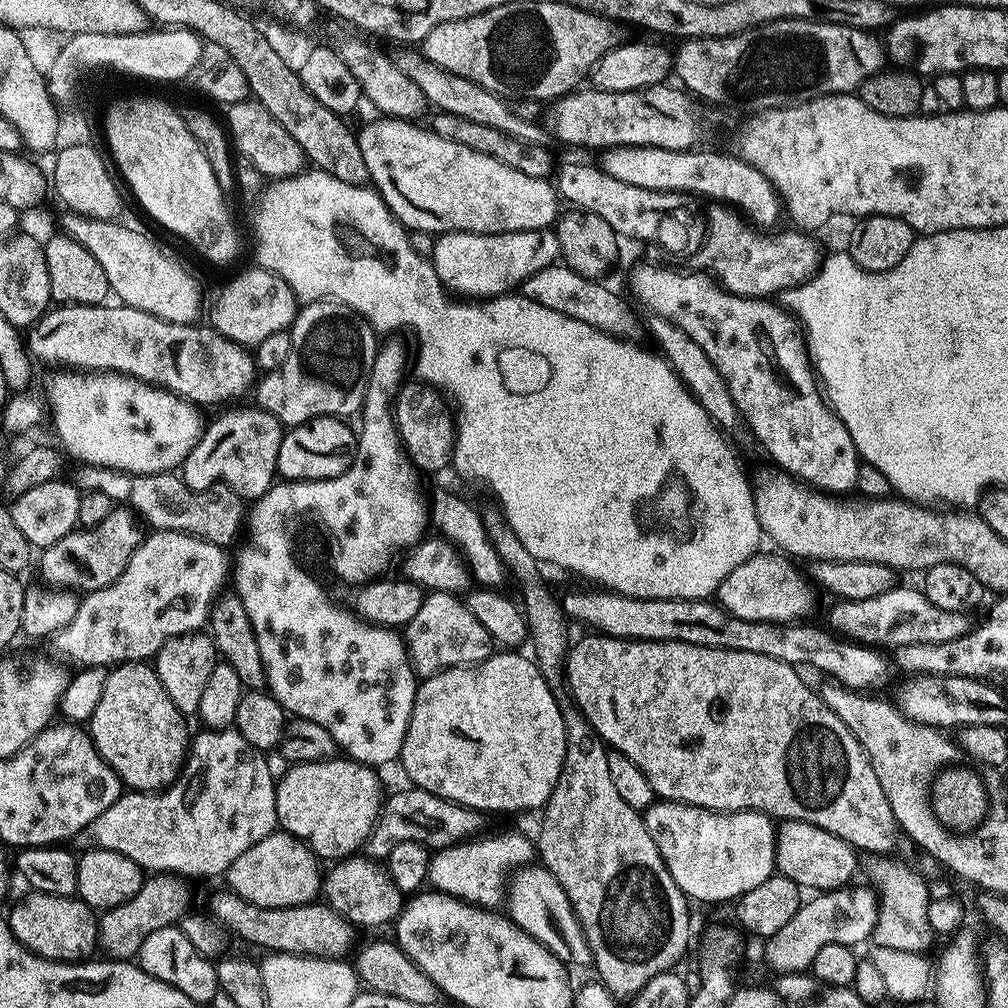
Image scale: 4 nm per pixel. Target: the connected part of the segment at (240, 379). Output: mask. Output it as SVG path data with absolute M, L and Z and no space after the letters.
M70 304L67 306L56 306L44 313L35 324L31 325L30 331L26 336L26 347L37 361L54 360L60 366L69 366L74 370L107 370L109 372L118 372L123 376L132 376L135 380L144 380L147 384L154 384L157 388L165 388L168 392L175 392L178 396L183 396L185 400L197 405L203 404L220 404L223 400L232 400L228 402L236 402L243 392L248 392L257 383L258 365L254 359L253 353L249 351L243 344L236 344L233 340L226 339L225 336L219 336L211 327L205 326L200 328L196 324L175 324L174 322L166 322L162 318L158 318L154 314L146 314L146 310L138 310L127 306L115 306L116 308L108 308L109 306L97 306L95 304Z

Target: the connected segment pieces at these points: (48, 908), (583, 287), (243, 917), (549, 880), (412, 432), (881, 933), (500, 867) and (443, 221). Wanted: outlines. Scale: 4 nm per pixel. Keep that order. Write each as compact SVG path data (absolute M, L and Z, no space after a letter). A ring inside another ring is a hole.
M29 891L6 916L10 930L35 956L61 962L84 962L98 948L98 916L85 900Z
M557 262L549 268L535 272L524 281L522 295L538 301L542 306L546 306L546 310L558 310L570 318L578 318L578 322L586 322L586 326L595 328L597 332L605 332L608 336L627 342L635 341L635 336L640 332L631 306L620 297L622 295L619 291L613 291L607 283L599 279L580 276L563 262Z
M223 890L213 896L210 906L213 919L227 931L231 930L242 939L265 951L283 955L317 956L320 959L341 959L354 942L355 927L344 916L338 914L324 902L300 904L298 907L258 908L248 903L231 890Z
M536 862L521 867L516 874L517 876L509 884L507 881L506 884L506 892L508 888L507 915L522 931L533 936L553 954L561 958L567 957L568 944L564 941L564 935L572 931L575 933L578 925L560 883L556 881L554 874L550 874L548 868Z
M432 386L422 388L401 387L394 400L394 419L396 430L409 459L417 469L426 472L440 472L452 464L452 450L456 446L457 421L454 412L439 396L441 393ZM437 392L437 393L436 393Z
M872 856L867 859L868 882L878 897L875 930L871 935L873 945L912 952L927 951L934 939L929 920L932 894L928 892L925 880L916 871L897 864L892 858Z
M516 832L506 836L494 836L490 840L485 838L463 844L453 844L450 848L441 848L428 861L427 883L437 892L444 892L447 896L456 896L459 900L467 900L469 904L477 906L491 905L496 891L501 891L500 875L507 868L515 869L524 866L533 859L534 844Z
M376 118L373 124L368 124L364 129L359 129L358 139L360 141L360 150L365 159L365 168L368 171L368 180L374 185L375 191L393 216L404 225L405 229L413 230L417 228L420 232L436 232L435 234L447 234L450 232L534 232L547 229L553 225L558 218L556 212L556 200L558 201L558 192L555 187L551 188L548 180L539 180L530 178L522 174L522 170L514 170L494 158L486 158L486 154L478 154L478 150L470 150L453 140L442 138L437 132L429 130L427 127L410 120L393 120L391 118Z

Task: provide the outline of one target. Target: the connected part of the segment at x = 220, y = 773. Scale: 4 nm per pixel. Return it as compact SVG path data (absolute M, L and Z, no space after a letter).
M235 727L225 728L223 730L204 730L201 736L191 741L190 751L186 757L186 763L175 782L166 790L159 792L138 792L135 790L125 791L115 802L108 807L102 814L98 814L98 818L94 818L92 825L86 829L87 835L92 835L92 844L97 848L105 848L106 850L114 850L118 854L122 854L126 858L130 858L135 864L147 870L152 874L161 872L171 872L177 876L185 878L193 878L192 876L216 876L227 873L228 868L234 862L234 858L238 858L238 854L242 854L246 850L250 850L250 846L254 846L254 842L258 842L262 838L266 838L277 827L276 823L276 786L277 781L272 780L272 772L268 769L268 764L264 761L265 753L254 749L250 746L250 742L246 742L246 738L242 738L242 734L236 731Z

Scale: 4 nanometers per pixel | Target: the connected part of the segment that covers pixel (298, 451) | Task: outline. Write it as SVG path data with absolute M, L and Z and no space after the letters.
M315 416L301 424L293 424L278 446L277 473L289 480L333 480L341 476L358 452L358 436L347 419L338 416Z

